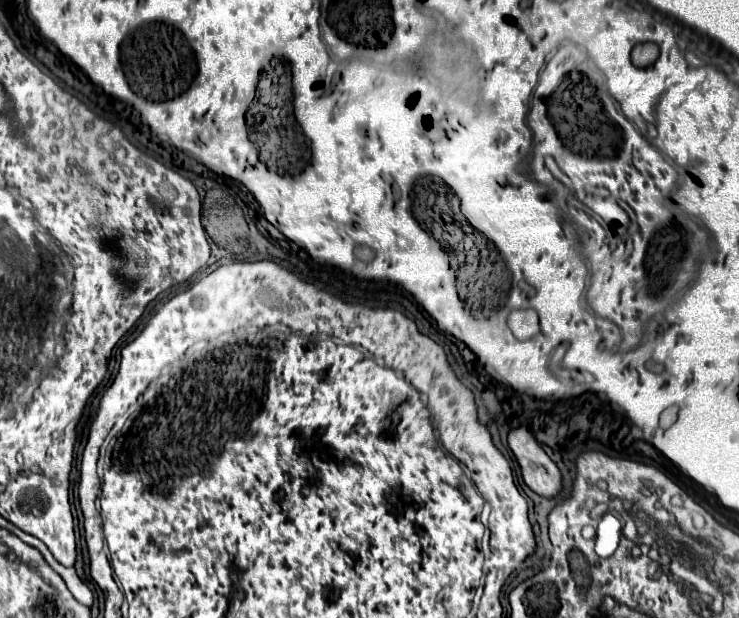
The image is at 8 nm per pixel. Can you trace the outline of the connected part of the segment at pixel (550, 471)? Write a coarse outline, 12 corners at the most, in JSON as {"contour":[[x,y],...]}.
{"contour":[[528,427],[508,433],[524,483],[544,497],[562,487],[556,463]]}

